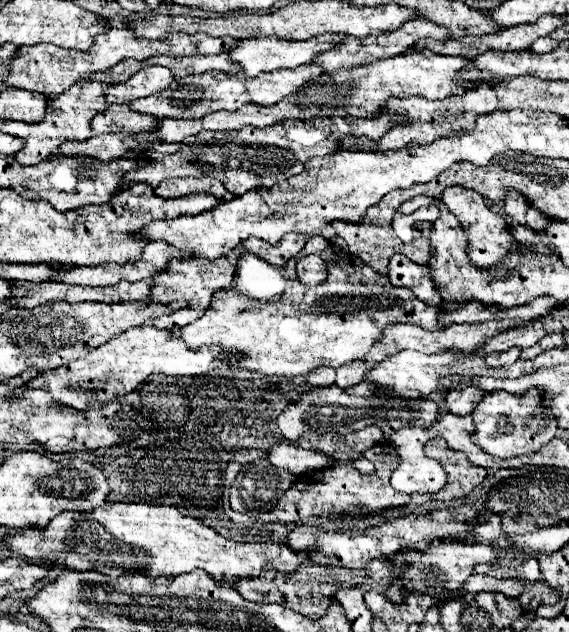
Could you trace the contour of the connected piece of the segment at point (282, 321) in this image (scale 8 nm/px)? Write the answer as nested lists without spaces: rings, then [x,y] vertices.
[[[244,252],[238,260],[238,290],[220,292],[200,320],[172,334],[180,336],[190,348],[220,344],[222,348],[248,352],[246,370],[296,376],[320,366],[338,368],[352,360],[362,360],[390,324],[404,322],[424,330],[443,329],[438,322],[439,308],[418,300],[408,288],[392,286],[388,276],[372,272],[354,256],[346,260],[336,258],[332,252],[332,260],[326,262],[326,280],[318,286],[304,286],[296,276],[294,264],[276,268],[256,254]]]

